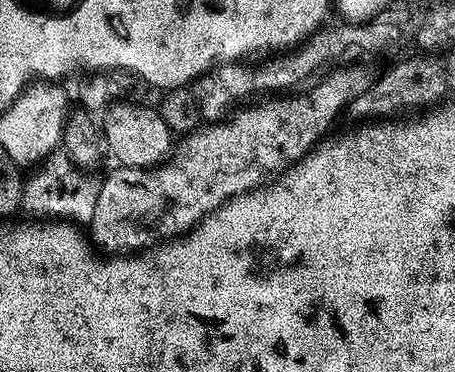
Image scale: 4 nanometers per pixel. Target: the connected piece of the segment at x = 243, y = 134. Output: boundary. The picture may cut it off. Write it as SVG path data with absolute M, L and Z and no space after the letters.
M355 75L337 76L323 81L311 94L299 98L287 96L283 102L269 102L263 106L253 106L250 110L239 110L230 120L214 122L195 130L184 139L185 151L181 155L178 153L172 160L156 168L118 165L117 170L111 171L98 185L95 212L87 224L92 245L98 251L106 250L109 256L132 256L189 234L213 211L233 198L264 187L274 176L313 153L322 141L320 138L328 132L329 125L336 120L337 113L340 110L342 113L349 101L361 94L362 89L363 82Z

